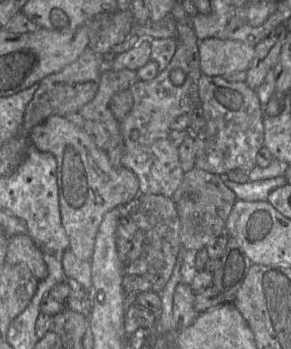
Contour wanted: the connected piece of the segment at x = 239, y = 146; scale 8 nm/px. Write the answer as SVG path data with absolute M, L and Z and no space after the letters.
M202 74L198 81L198 94L205 117L205 126L195 138L195 167L217 175L225 175L231 170L250 172L257 164L256 157L264 146L264 110L256 90L246 82L230 82L223 76Z

